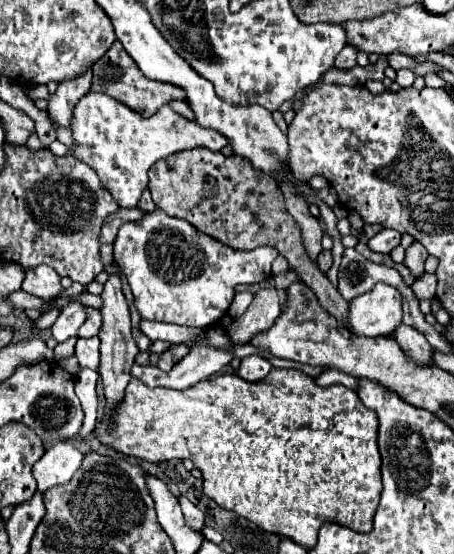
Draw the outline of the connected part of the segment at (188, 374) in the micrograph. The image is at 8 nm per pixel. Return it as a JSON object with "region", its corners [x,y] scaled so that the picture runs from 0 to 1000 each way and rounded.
{"region":[[[421,623],[421,634],[394,652],[372,673],[350,662],[311,662],[293,659],[289,677],[311,684],[324,699],[377,699],[377,702],[412,702],[465,677],[482,673],[513,648],[513,634],[474,630],[460,623]]]}

